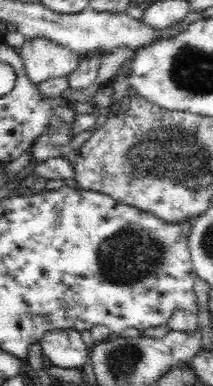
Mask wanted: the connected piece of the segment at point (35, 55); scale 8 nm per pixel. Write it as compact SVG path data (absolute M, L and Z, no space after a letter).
M46 38L25 39L17 49L29 81L38 85L51 78L68 76L82 56Z

